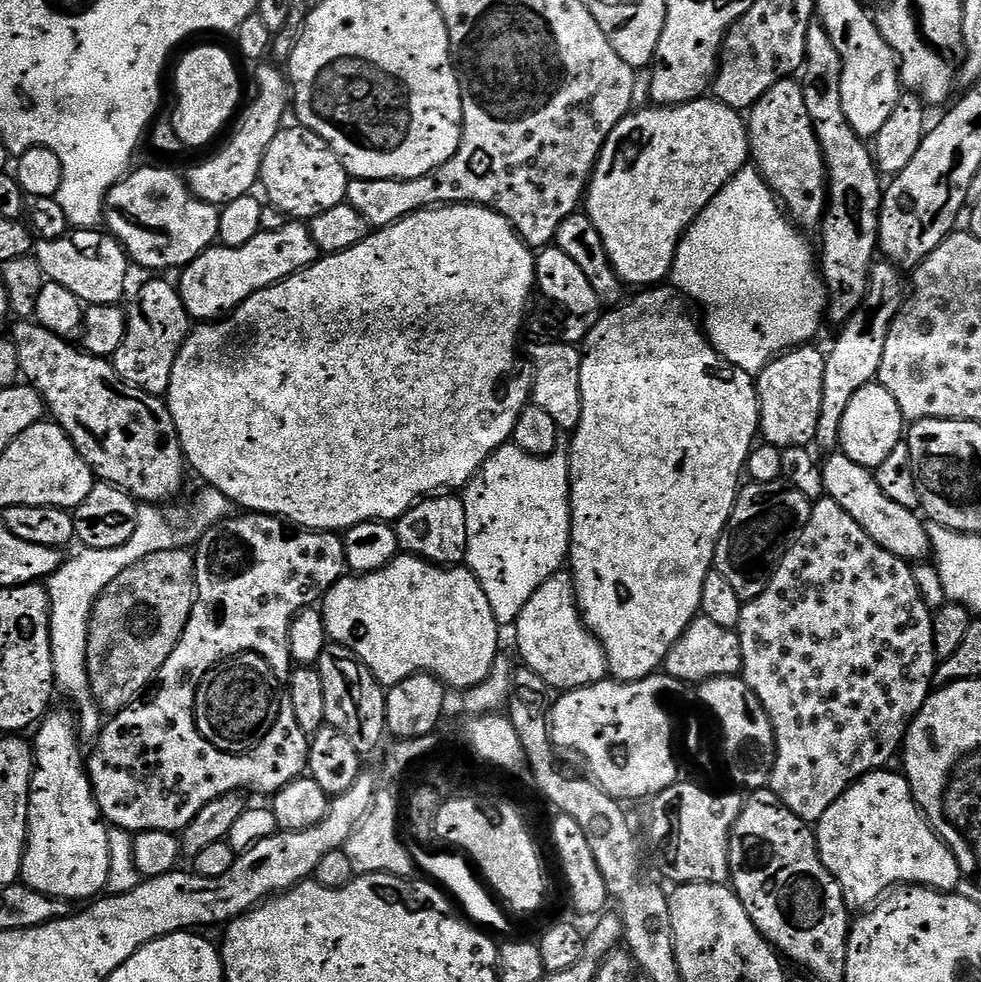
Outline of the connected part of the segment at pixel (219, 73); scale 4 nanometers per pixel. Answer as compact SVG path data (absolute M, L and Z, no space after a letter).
M204 44L181 58L176 68L176 109L172 112L171 131L185 149L206 147L227 126L228 119L237 115L239 104L240 72L226 49Z

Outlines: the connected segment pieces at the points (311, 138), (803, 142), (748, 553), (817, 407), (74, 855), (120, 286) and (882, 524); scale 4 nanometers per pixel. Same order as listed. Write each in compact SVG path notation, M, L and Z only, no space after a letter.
M303 126L295 127L281 128L274 142L270 142L266 158L262 158L259 183L262 188L264 184L267 203L290 218L310 222L322 210L331 210L347 201L350 174L344 169L340 155L322 137Z
M787 78L777 82L769 87L768 90L760 98L758 98L755 104L752 105L746 112L746 123L748 125L748 150L750 153L751 163L754 165L757 173L765 182L767 182L768 187L772 189L773 193L781 201L784 200L788 203L787 211L797 216L798 219L801 220L804 224L812 224L821 219L822 216L822 204L821 201L825 199L827 190L828 190L828 171L824 169L824 155L822 154L822 150L820 149L820 143L818 142L818 138L816 137L816 131L814 130L814 126L810 122L810 114L806 114L806 98L802 98L802 90L800 89L799 83L795 79Z
M751 482L745 483L741 487L739 494L736 495L734 502L734 510L728 519L728 525L724 528L724 533L720 535L720 541L716 547L716 562L714 565L715 571L722 574L722 578L726 578L726 582L730 582L730 586L734 586L734 594L738 594L738 598L742 601L753 600L758 598L758 594L762 594L766 590L766 586L770 586L770 582L774 578L774 574L778 570L778 566L782 562L782 558L787 552L792 549L792 545L796 543L796 537L804 531L806 522L810 522L810 514L812 513L813 501L806 498L806 494L802 494L802 490L792 487L787 482L777 482L775 484L753 484Z
M801 346L777 356L755 377L760 396L759 435L763 443L783 450L802 448L815 441L824 401L826 356L812 347L816 346Z
M49 711L35 729L32 785L28 791L28 844L24 847L20 880L28 888L47 896L69 902L88 902L106 889L106 878L110 874L109 825L100 815L96 796L92 793L92 781L88 778L85 753L80 753L82 741L76 731L73 713L56 711Z
M77 229L62 239L37 239L34 255L42 266L45 279L66 286L85 305L113 307L120 302L126 290L130 261L119 241L107 231Z
M843 454L832 456L828 461L825 459L822 467L827 499L838 502L838 506L842 506L846 514L850 514L850 518L854 518L854 522L858 522L858 526L862 526L862 530L866 530L866 534L878 542L878 546L890 550L890 554L898 559L909 562L923 561L929 555L925 521L913 509L898 506L898 502L890 502L890 498L882 494L882 486L878 486L873 469L863 468Z

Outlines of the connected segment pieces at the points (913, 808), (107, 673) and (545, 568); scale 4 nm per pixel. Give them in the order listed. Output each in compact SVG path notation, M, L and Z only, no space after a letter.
M881 770L879 772L867 772L864 777L857 780L855 784L845 790L840 797L834 802L834 806L830 806L830 810L826 810L826 814L822 814L822 818L815 821L814 831L816 833L816 845L820 851L822 862L826 866L826 870L830 870L830 874L834 874L834 878L842 886L844 891L844 901L856 910L864 910L869 906L875 905L889 890L895 889L897 886L907 886L909 884L918 884L925 888L935 888L938 892L955 892L958 882L962 879L962 873L958 862L954 858L954 854L948 848L948 845L941 840L940 835L932 829L924 813L921 812L916 804L916 799L912 793L912 788L908 784L907 776L899 771L888 772L892 770Z
M187 548L150 554L106 586L88 623L88 677L92 698L105 713L120 712L145 695L144 687L159 677L166 658L174 654L195 601L196 557Z
M513 442L503 444L493 456L486 458L486 462L478 469L474 479L464 485L462 499L466 510L466 554L464 555L466 567L478 578L478 582L490 602L490 610L494 610L496 621L501 626L515 625L518 614L522 614L522 606L526 606L526 602L530 602L534 590L538 590L538 586L542 586L542 582L546 582L546 578L561 571L568 559L568 547L572 541L572 475L568 469L567 451L557 450L548 456L531 456Z

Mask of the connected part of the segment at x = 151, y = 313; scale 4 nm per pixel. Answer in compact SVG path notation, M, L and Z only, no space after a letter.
M152 280L142 285L132 300L132 309L127 309L124 337L114 354L117 374L146 394L163 397L170 386L174 362L189 331L190 317L186 306L182 306L180 289L175 283Z

